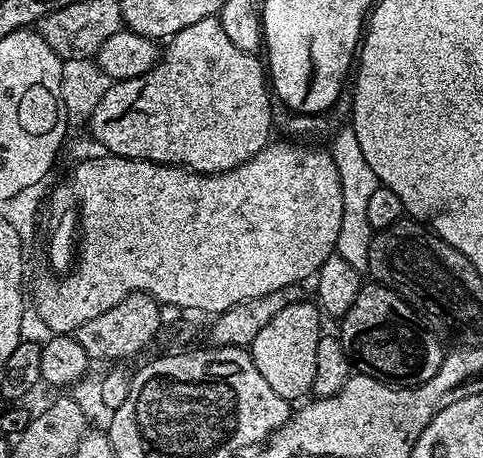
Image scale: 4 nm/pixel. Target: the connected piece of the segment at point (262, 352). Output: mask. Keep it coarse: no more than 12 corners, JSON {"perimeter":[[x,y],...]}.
{"perimeter":[[313,301],[276,312],[248,347],[276,396],[305,399],[324,318]]}

